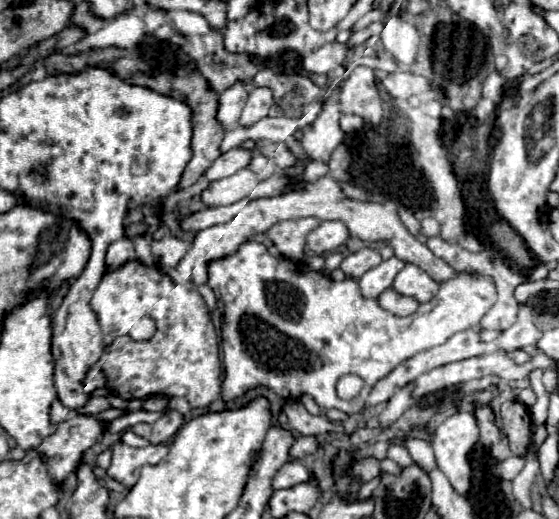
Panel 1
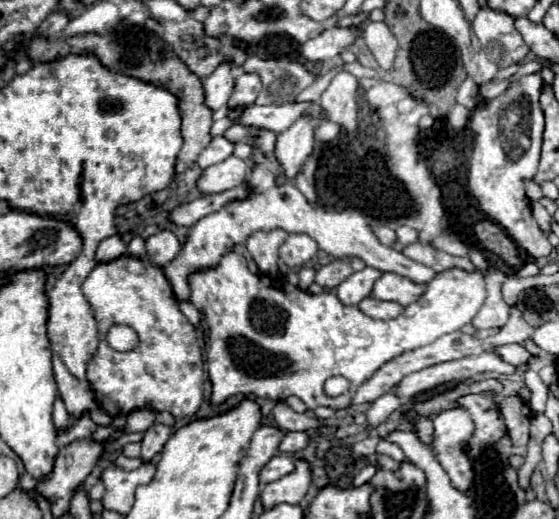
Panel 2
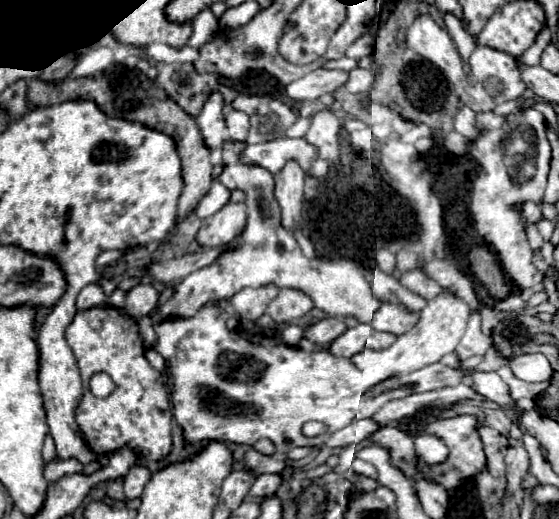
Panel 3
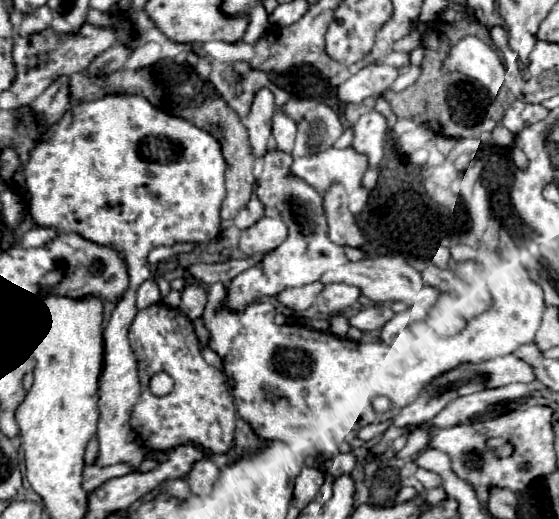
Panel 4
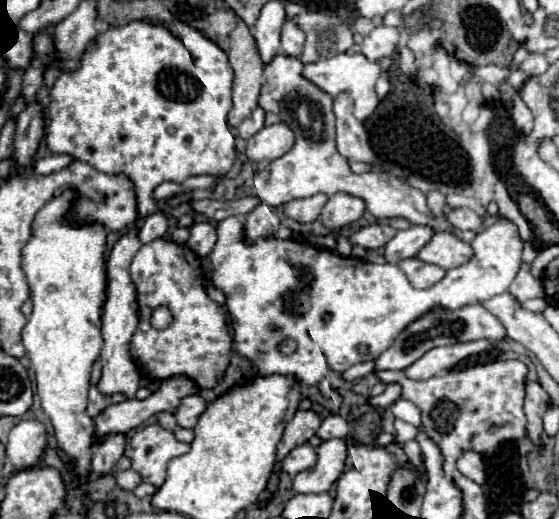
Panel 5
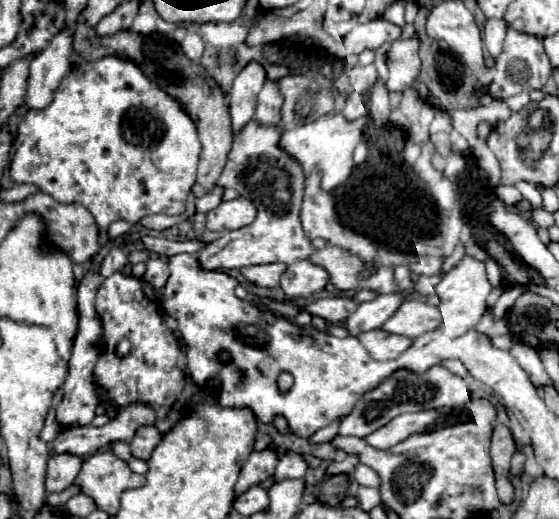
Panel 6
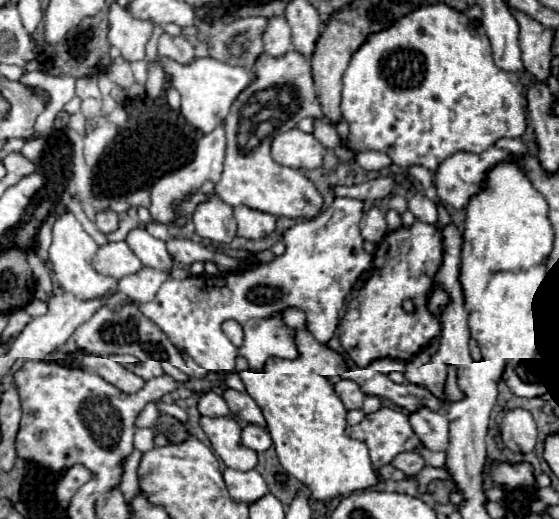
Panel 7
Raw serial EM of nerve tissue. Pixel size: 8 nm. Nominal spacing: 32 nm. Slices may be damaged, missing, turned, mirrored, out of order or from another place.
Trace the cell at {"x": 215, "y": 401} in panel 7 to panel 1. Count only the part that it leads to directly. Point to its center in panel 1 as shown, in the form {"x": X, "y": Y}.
{"x": 303, "y": 447}

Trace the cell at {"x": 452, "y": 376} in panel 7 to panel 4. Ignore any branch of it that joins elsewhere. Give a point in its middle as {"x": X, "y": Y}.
{"x": 95, "y": 476}

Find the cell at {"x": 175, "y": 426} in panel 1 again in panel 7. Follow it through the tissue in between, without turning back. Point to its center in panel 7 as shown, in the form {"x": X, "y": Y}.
{"x": 348, "y": 391}

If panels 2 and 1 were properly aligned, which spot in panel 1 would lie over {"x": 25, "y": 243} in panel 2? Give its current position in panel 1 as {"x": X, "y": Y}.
{"x": 37, "y": 244}

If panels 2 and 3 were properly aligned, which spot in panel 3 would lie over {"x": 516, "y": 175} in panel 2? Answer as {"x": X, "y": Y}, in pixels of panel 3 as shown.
{"x": 520, "y": 200}

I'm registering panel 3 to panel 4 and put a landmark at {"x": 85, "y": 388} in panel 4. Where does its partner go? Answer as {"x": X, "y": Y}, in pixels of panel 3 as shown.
{"x": 29, "y": 386}

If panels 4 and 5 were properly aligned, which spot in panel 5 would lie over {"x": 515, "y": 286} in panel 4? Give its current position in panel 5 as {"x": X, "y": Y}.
{"x": 495, "y": 243}

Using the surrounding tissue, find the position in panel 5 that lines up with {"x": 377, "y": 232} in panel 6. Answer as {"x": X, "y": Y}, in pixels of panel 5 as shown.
{"x": 409, "y": 160}

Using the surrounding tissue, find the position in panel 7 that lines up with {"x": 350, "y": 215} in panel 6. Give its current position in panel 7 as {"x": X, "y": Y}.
{"x": 180, "y": 156}

